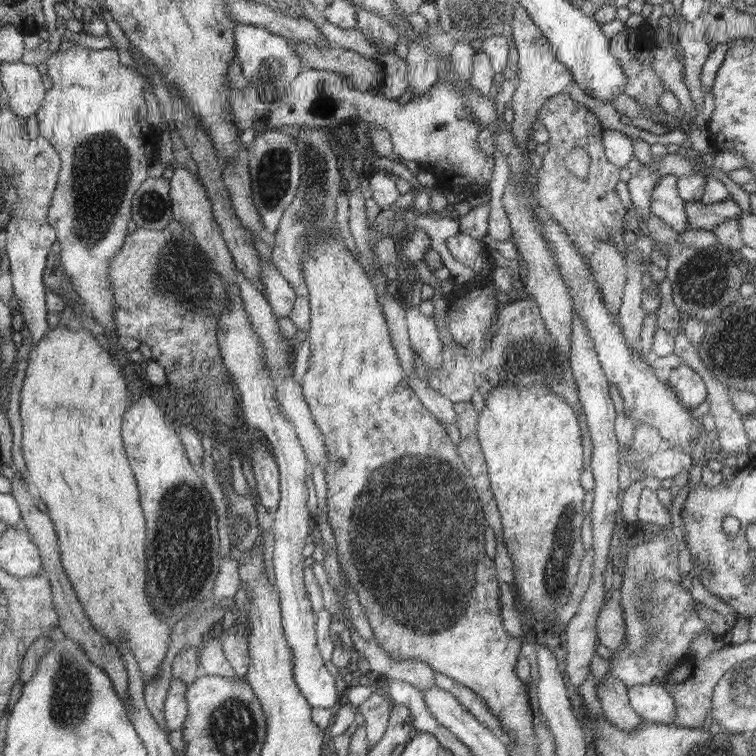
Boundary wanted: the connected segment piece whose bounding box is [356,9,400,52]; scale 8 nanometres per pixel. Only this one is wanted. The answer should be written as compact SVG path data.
M357 9L356 12L358 26L367 40L372 44L385 45L388 51L394 52L396 44L400 42L399 33L394 26L374 12L365 9Z

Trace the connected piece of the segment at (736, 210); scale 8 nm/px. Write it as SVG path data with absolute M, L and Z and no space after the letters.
M732 198L716 204L704 204L700 201L689 200L684 209L688 216L688 228L711 231L721 222L736 219L743 212Z

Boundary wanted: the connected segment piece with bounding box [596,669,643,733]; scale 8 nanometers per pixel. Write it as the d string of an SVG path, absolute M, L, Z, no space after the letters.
M609 669L602 681L596 684L596 694L603 710L603 717L616 728L634 733L636 728L642 726L643 718L630 704L627 686L618 678L610 676Z

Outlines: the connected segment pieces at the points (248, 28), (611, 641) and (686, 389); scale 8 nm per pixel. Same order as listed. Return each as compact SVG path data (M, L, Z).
M240 24L233 29L236 38L236 51L243 75L255 87L256 95L260 100L274 102L282 99L292 88L294 79L307 67L302 62L302 56L294 51L290 40L268 29L252 24Z
M610 596L606 598L599 612L596 626L600 643L611 651L618 651L624 645L626 624L624 624L622 606L618 604L617 598Z
M686 364L672 369L666 381L676 391L682 406L693 409L706 400L706 384L702 381L700 373Z

